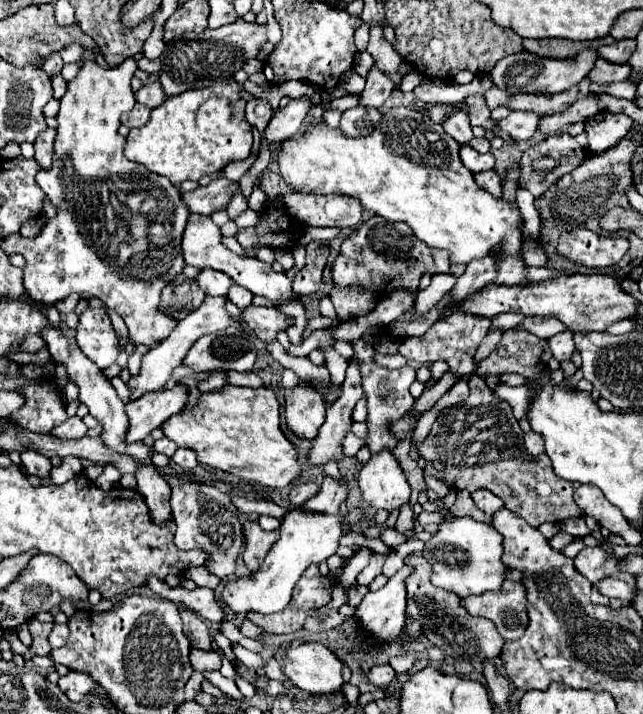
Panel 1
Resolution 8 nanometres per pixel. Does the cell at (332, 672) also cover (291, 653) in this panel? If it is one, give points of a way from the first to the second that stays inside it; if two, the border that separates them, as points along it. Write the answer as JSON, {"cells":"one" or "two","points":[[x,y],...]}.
{"cells":"one","points":[[312,666]]}

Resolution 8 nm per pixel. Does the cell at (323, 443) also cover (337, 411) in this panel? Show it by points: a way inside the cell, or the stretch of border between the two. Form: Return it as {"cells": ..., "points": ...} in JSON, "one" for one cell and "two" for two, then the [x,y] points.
{"cells":"one","points":[[328,427]]}

